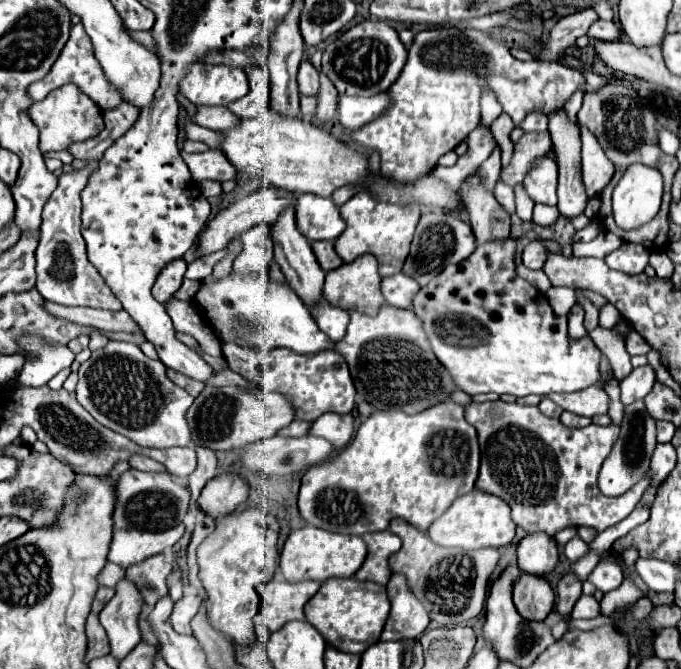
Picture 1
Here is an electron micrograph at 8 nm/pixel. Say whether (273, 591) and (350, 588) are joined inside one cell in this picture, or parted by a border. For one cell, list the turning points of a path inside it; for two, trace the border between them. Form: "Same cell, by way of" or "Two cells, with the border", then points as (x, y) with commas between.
Two cells, with the border (306, 619), (304, 611), (305, 606), (307, 605), (307, 602), (319, 591), (319, 588), (321, 587), (322, 583)

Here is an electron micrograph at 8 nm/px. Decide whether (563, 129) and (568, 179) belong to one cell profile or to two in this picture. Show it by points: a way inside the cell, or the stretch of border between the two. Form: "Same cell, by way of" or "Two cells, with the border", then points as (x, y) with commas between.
Same cell, by way of (568, 154)

